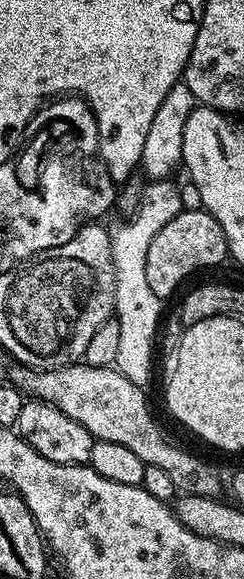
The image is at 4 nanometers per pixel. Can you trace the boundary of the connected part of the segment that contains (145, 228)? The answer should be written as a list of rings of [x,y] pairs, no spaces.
[[[172,179],[155,180],[146,183],[145,193],[137,204],[137,213],[126,224],[121,224],[111,232],[111,262],[115,266],[115,319],[119,324],[119,350],[115,367],[122,372],[128,380],[135,382],[135,386],[144,389],[147,382],[153,376],[153,343],[157,340],[157,323],[161,320],[162,297],[151,290],[147,282],[147,250],[151,250],[151,242],[155,242],[155,234],[171,222],[183,210],[181,204],[181,192],[173,185]]]

